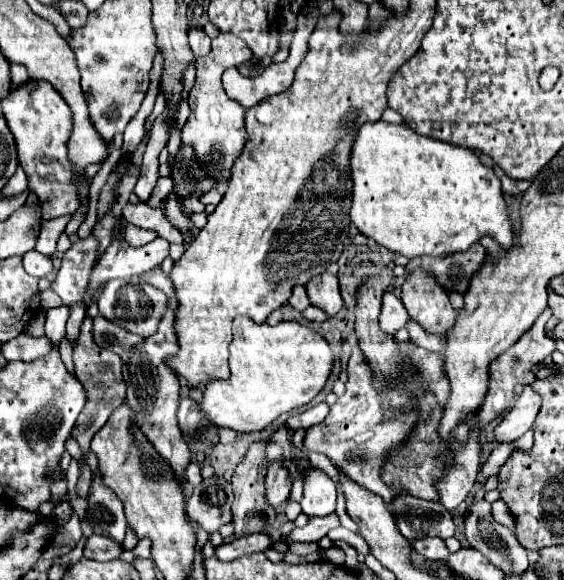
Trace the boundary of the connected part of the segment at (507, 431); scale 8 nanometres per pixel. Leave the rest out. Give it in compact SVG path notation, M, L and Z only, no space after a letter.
M525 385L523 393L517 397L513 409L499 421L495 427L495 437L497 441L513 441L519 439L525 431L531 429L537 411L541 407L541 397L533 391L533 387Z

